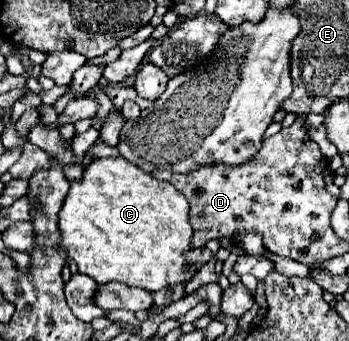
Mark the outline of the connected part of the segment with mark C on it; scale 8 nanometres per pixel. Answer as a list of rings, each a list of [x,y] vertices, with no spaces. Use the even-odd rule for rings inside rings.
[[[122,157],[94,159],[84,167],[84,175],[70,183],[70,191],[58,213],[60,249],[66,251],[68,259],[78,263],[78,271],[90,275],[98,283],[120,281],[130,287],[142,287],[158,291],[174,283],[188,281],[194,271],[184,271],[182,253],[190,249],[190,219],[186,197],[166,181],[154,179],[152,173],[128,163]]]

